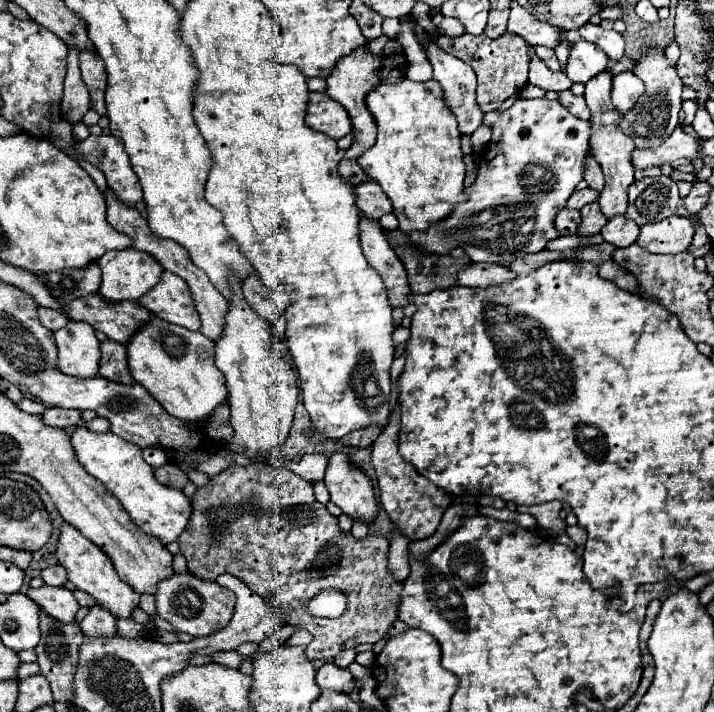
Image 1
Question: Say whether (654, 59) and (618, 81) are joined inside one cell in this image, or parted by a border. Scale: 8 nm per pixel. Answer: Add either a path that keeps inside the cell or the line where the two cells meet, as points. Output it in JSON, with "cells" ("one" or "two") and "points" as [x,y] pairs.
{"cells":"two","points":[[623,116],[627,115],[628,111],[631,111],[632,107],[636,106],[636,103],[645,93],[644,82],[639,77],[636,77],[633,72]]}

